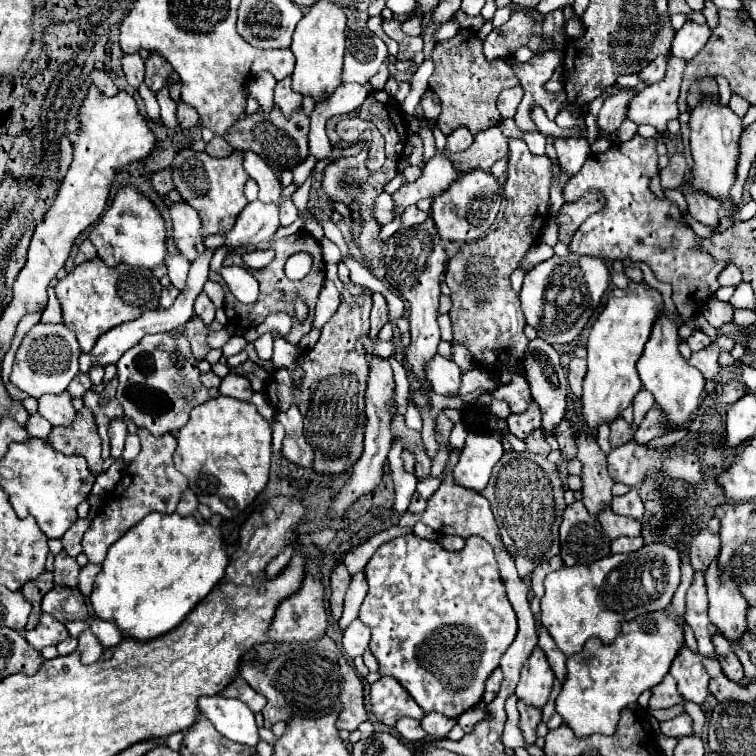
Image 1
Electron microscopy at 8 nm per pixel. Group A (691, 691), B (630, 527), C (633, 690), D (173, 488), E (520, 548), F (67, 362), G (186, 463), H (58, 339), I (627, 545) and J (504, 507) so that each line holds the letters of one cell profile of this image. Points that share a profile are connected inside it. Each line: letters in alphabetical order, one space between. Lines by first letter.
A
B
C
D
E J
F H
G
I

